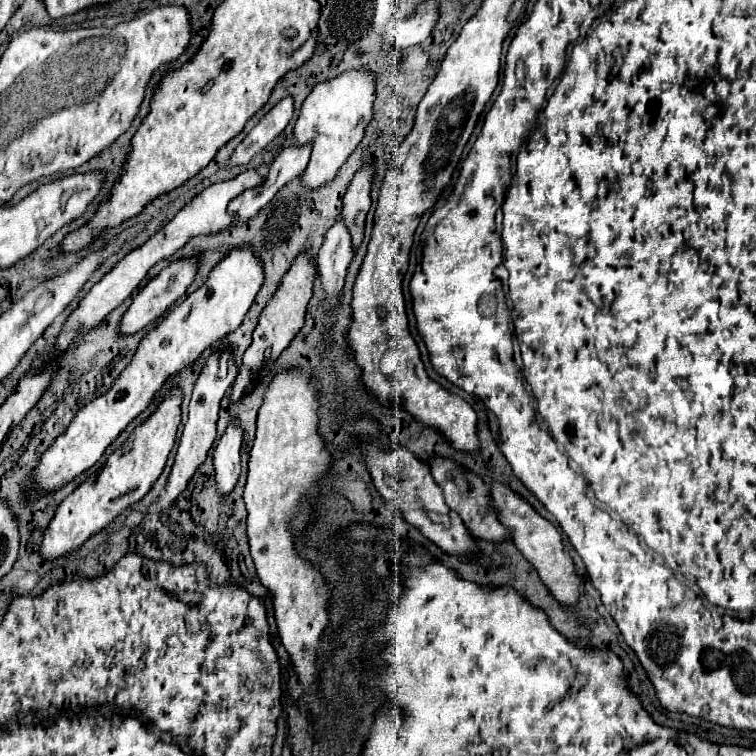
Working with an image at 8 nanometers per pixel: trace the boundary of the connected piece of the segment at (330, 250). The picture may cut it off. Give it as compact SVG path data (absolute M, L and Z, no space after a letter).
M339 215L333 223L333 227L325 233L325 241L317 253L317 267L319 277L323 283L323 291L327 293L325 307L331 307L335 303L335 297L343 289L347 265L353 259L353 243L349 227L345 225L343 217Z

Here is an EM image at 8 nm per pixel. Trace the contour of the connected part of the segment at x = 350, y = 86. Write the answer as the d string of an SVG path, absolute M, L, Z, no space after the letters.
M349 71L341 73L331 81L315 85L301 107L301 115L295 125L295 143L313 143L311 161L303 173L305 187L319 187L335 177L337 169L357 149L367 123L373 117L375 101L375 79L371 71Z

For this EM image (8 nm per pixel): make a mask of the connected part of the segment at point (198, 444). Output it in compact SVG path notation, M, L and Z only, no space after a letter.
M213 351L211 357L207 359L207 363L203 365L201 375L199 375L199 379L195 383L195 389L193 389L193 397L191 397L191 403L189 403L189 419L187 419L185 429L183 429L183 437L181 437L181 443L179 443L179 451L177 451L177 457L175 457L175 465L173 465L169 483L167 483L165 491L159 495L159 499L153 503L157 511L163 511L163 509L167 509L167 505L173 503L173 499L185 489L185 485L189 483L193 473L205 461L207 451L213 447L213 441L215 441L215 435L217 435L215 427L217 427L219 409L221 409L221 399L227 393L227 389L233 385L235 377L237 377L237 371L239 369L237 369L235 361L229 361L225 371L221 371L217 351Z

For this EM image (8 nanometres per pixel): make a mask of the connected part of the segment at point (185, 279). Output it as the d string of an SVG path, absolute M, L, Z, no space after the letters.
M173 261L173 265L165 267L157 277L153 277L135 297L133 303L129 305L129 309L123 313L121 317L121 325L117 327L117 331L121 335L133 335L141 329L145 329L149 323L155 323L157 319L163 317L163 313L185 295L187 287L193 283L193 273L197 273L197 265L193 265L193 261Z

